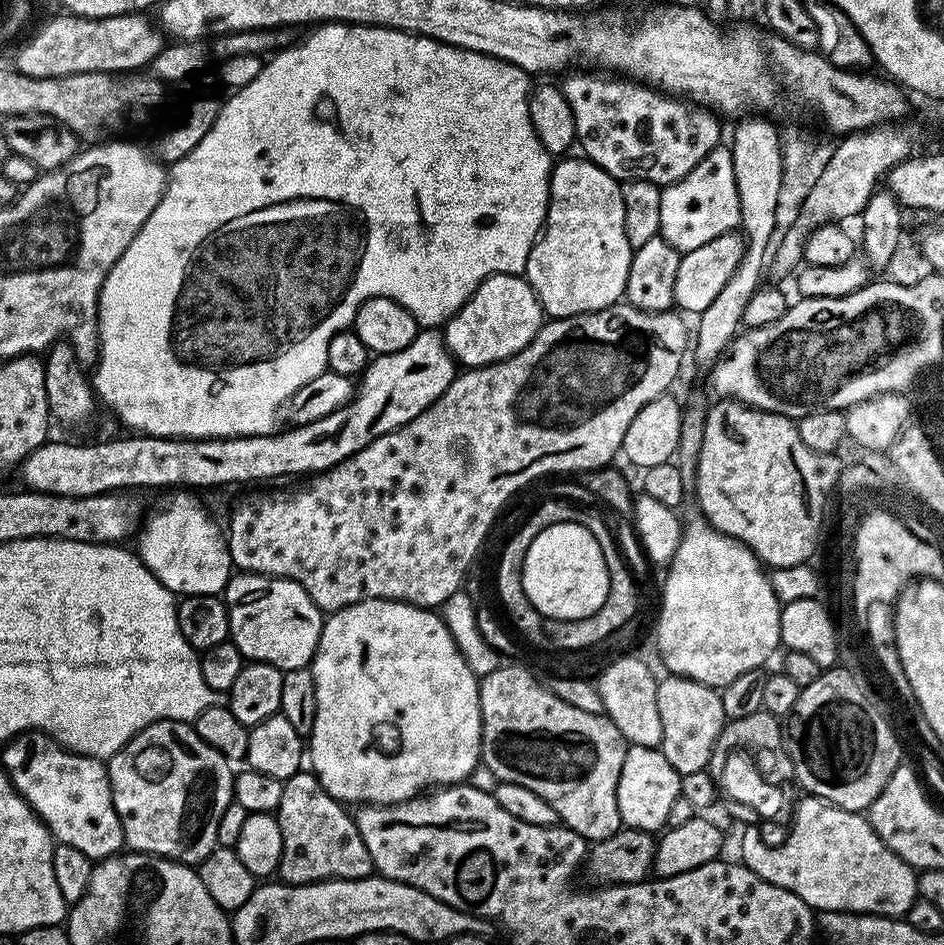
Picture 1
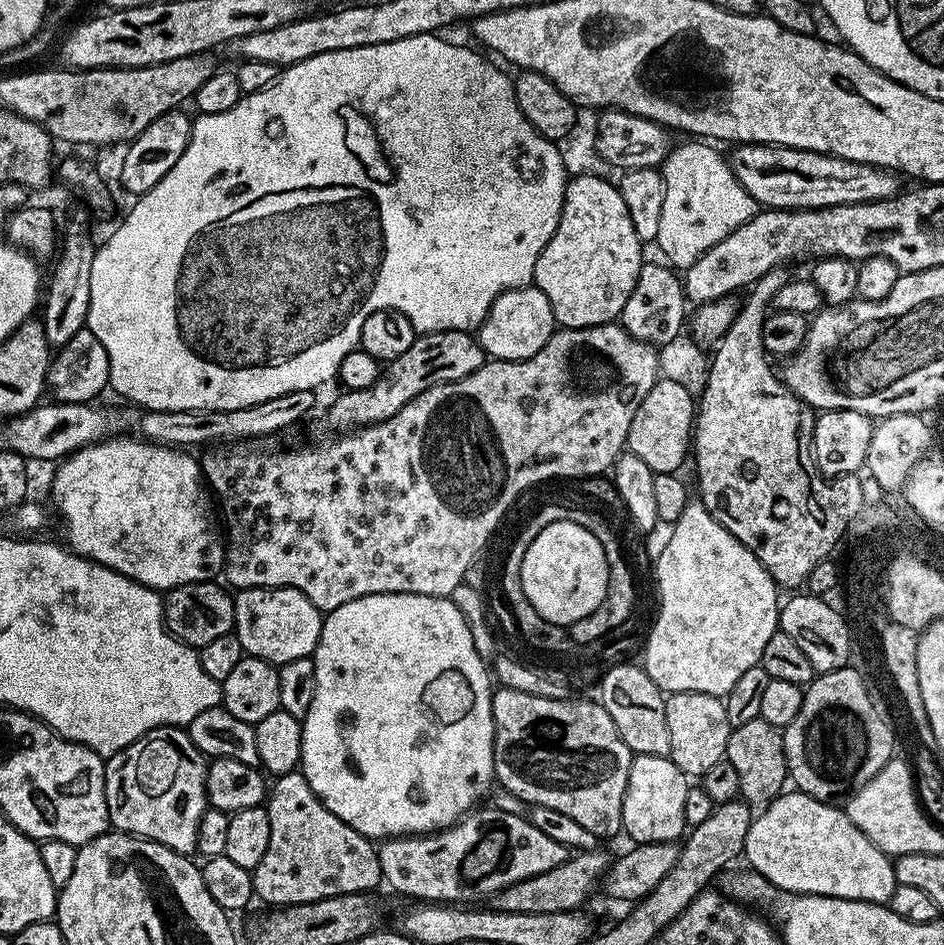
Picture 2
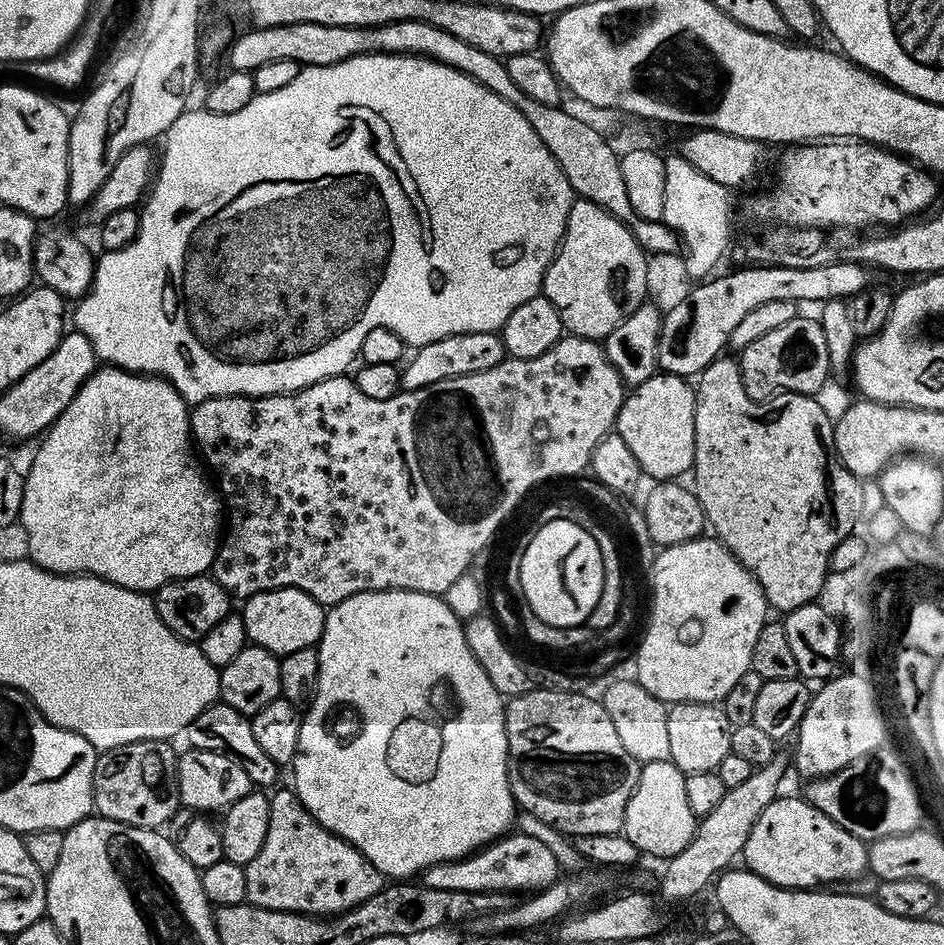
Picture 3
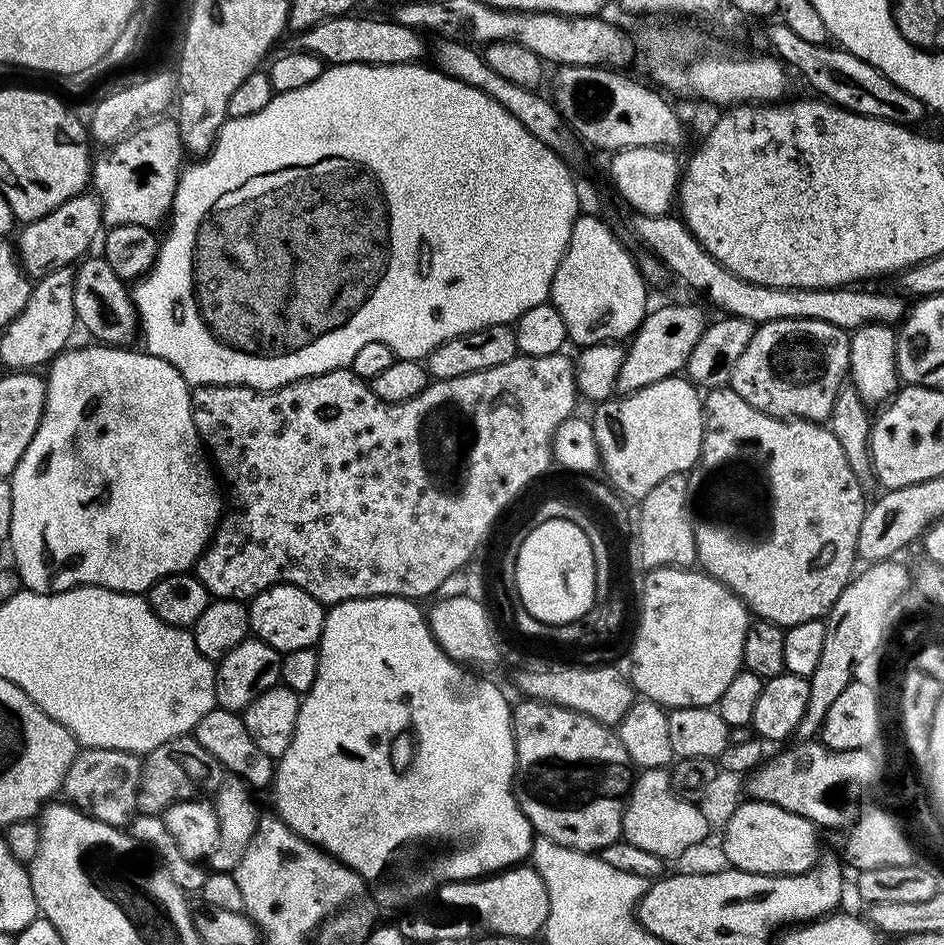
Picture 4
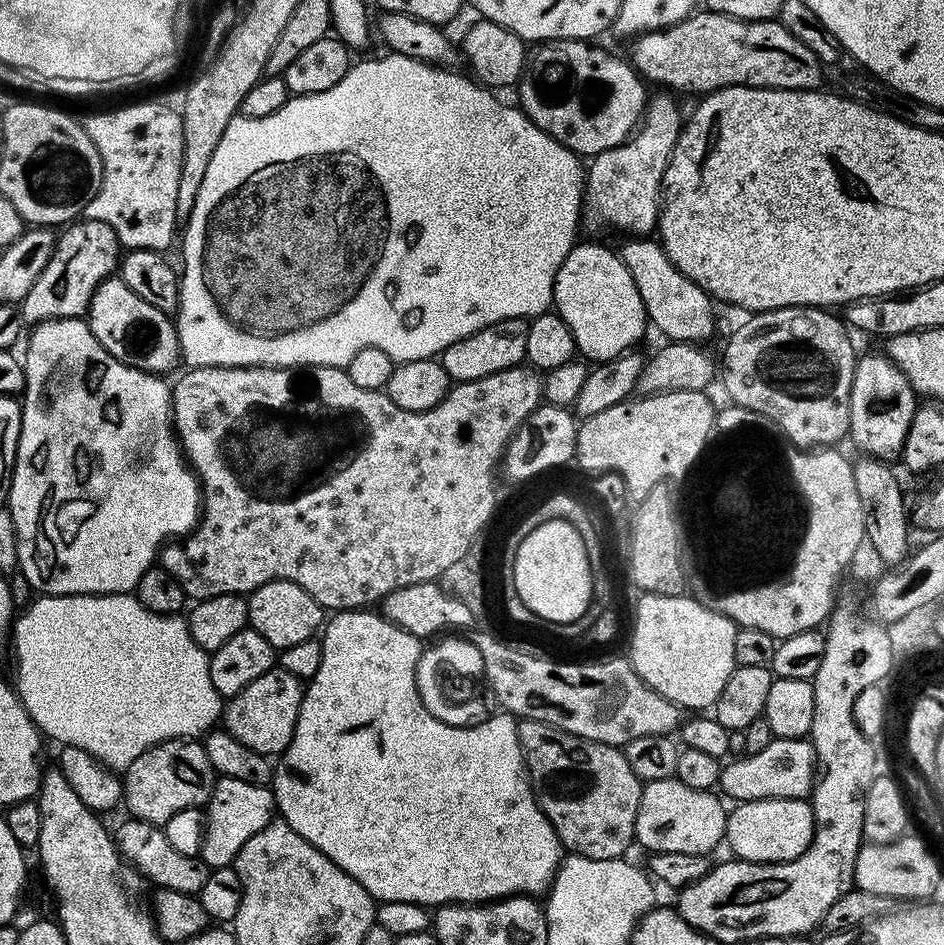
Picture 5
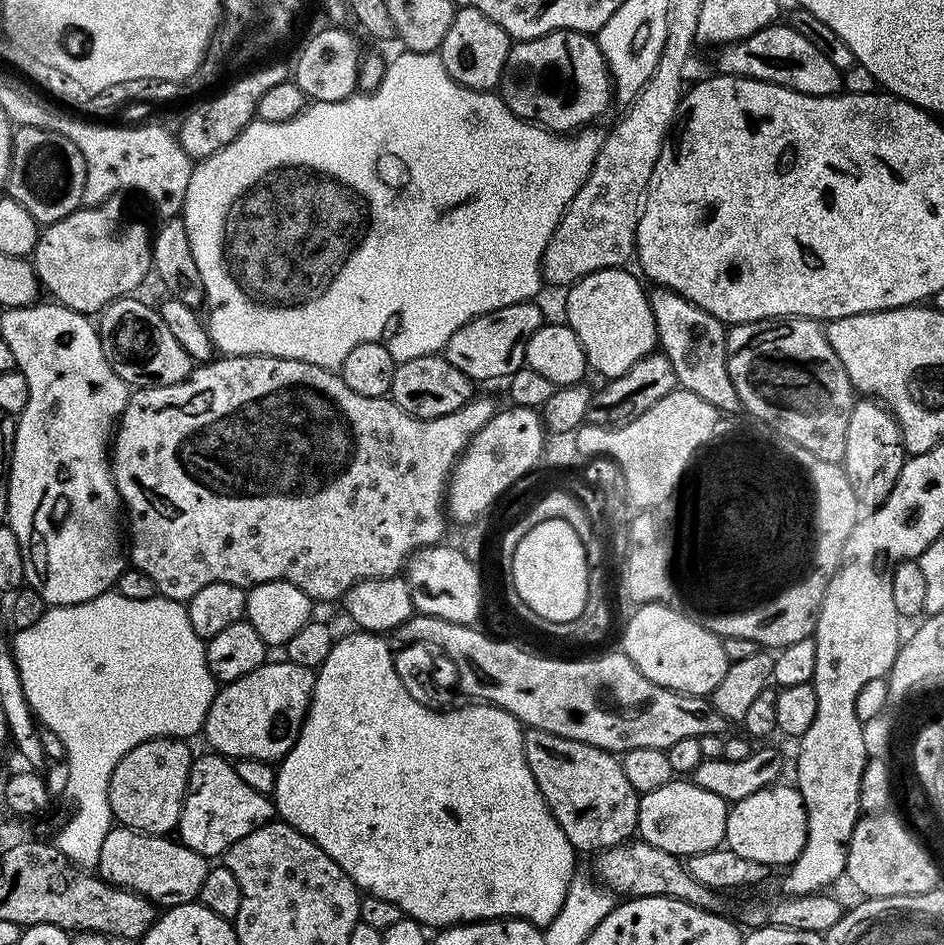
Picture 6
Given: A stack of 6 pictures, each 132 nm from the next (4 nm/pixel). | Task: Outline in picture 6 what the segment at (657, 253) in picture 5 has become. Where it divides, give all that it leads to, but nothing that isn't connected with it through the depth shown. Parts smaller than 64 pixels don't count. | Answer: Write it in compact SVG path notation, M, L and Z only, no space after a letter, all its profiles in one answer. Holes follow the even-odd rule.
M653 287L649 291L648 301L654 314L657 343L664 355L670 358L677 383L685 391L698 394L710 402L718 412L739 413L742 405L729 376L726 326L708 311L694 306L669 288Z

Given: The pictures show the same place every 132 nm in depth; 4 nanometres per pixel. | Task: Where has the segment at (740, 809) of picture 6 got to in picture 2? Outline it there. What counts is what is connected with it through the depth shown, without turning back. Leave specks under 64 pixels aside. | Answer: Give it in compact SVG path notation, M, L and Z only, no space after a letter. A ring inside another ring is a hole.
M799 790L791 791L792 792L785 791L783 794L777 795L775 799L763 809L765 812L762 813L761 816L759 813L759 815L753 819L750 830L744 839L744 851L742 853L743 859L748 859L747 867L751 869L751 871L765 876L781 893L794 892L802 896L833 896L836 900L864 900L868 904L887 905L889 901L891 901L897 885L896 865L893 857L886 855L882 850L878 850L878 846L874 846L874 842L870 842L870 838L866 838L866 834L862 834L862 830L858 830L858 826L854 826L854 822L850 822L847 811L845 811L843 807L837 806L832 802L815 800L813 796L808 796Z

